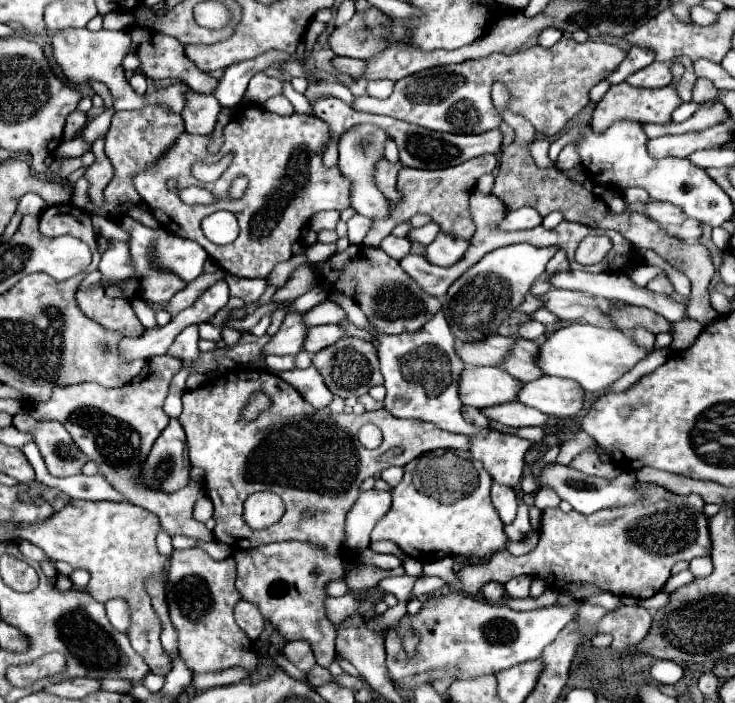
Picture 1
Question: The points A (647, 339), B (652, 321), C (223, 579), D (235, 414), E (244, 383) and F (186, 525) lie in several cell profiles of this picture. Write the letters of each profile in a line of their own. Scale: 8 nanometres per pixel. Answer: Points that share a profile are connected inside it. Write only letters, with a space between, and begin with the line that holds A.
A
B
C
D E
F

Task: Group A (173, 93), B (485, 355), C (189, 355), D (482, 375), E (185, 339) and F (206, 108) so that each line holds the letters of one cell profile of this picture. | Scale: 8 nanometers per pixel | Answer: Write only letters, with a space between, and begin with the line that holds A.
A
B
C E
D
F

